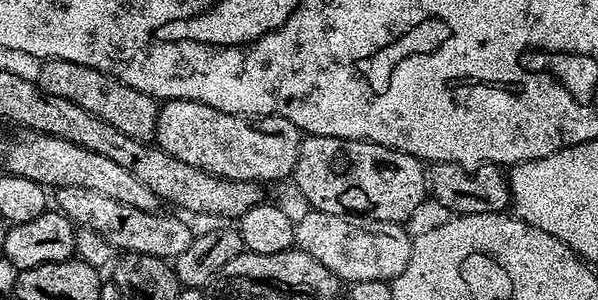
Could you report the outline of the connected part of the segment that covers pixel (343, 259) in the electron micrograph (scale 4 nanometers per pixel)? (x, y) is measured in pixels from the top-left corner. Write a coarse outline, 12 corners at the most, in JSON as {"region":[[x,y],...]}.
{"region":[[309,209],[296,241],[345,283],[410,264],[398,222]]}

